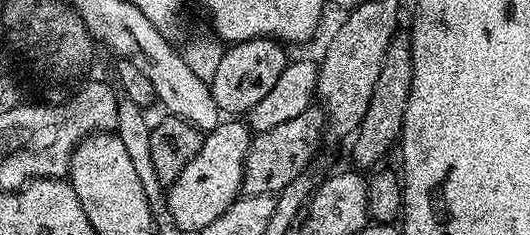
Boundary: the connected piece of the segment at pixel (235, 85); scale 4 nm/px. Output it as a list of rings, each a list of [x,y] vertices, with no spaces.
[[[258,38],[244,40],[241,44],[229,44],[221,53],[219,70],[211,82],[213,97],[218,108],[225,114],[247,114],[255,102],[271,94],[271,86],[279,82],[287,63],[286,49],[276,40]]]

